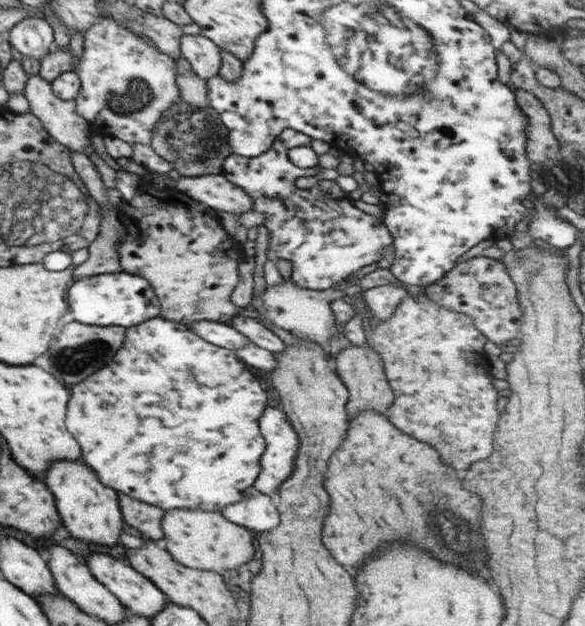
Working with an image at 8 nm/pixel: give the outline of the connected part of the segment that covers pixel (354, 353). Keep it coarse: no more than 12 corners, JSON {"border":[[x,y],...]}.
{"border":[[368,344],[336,351],[349,392],[349,421],[375,410],[388,417],[393,390]]}

